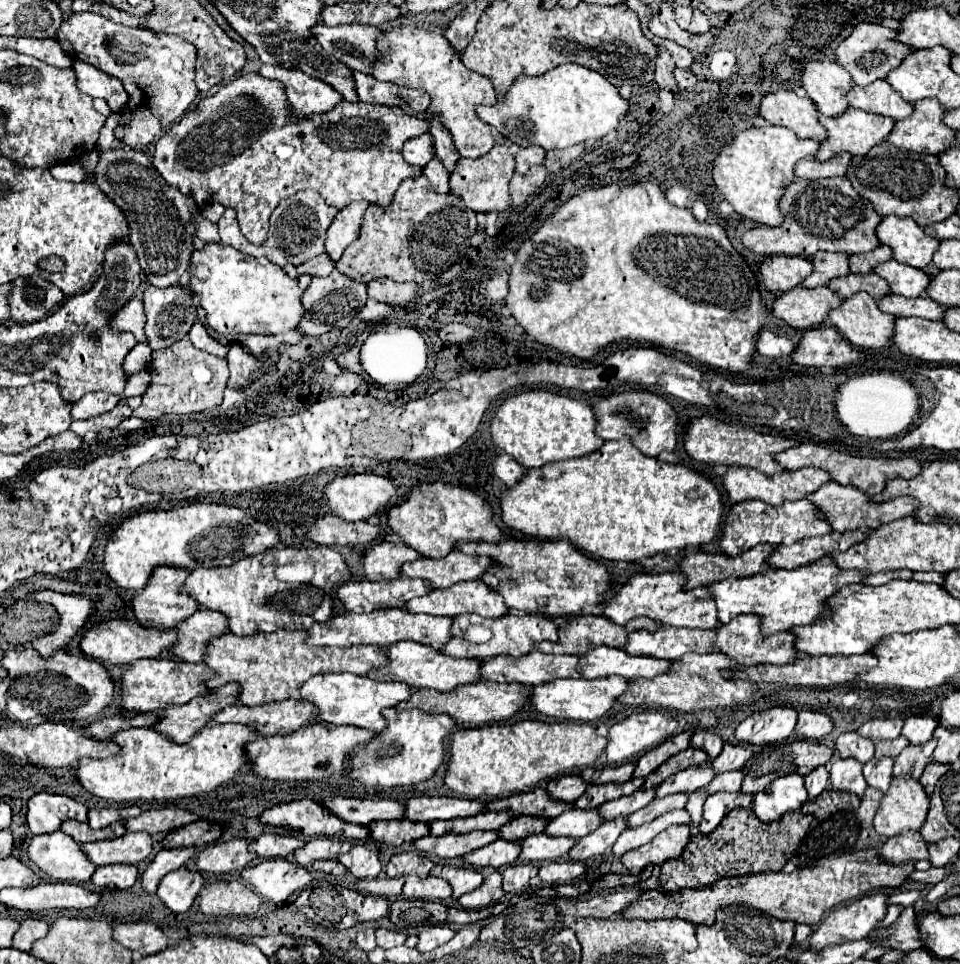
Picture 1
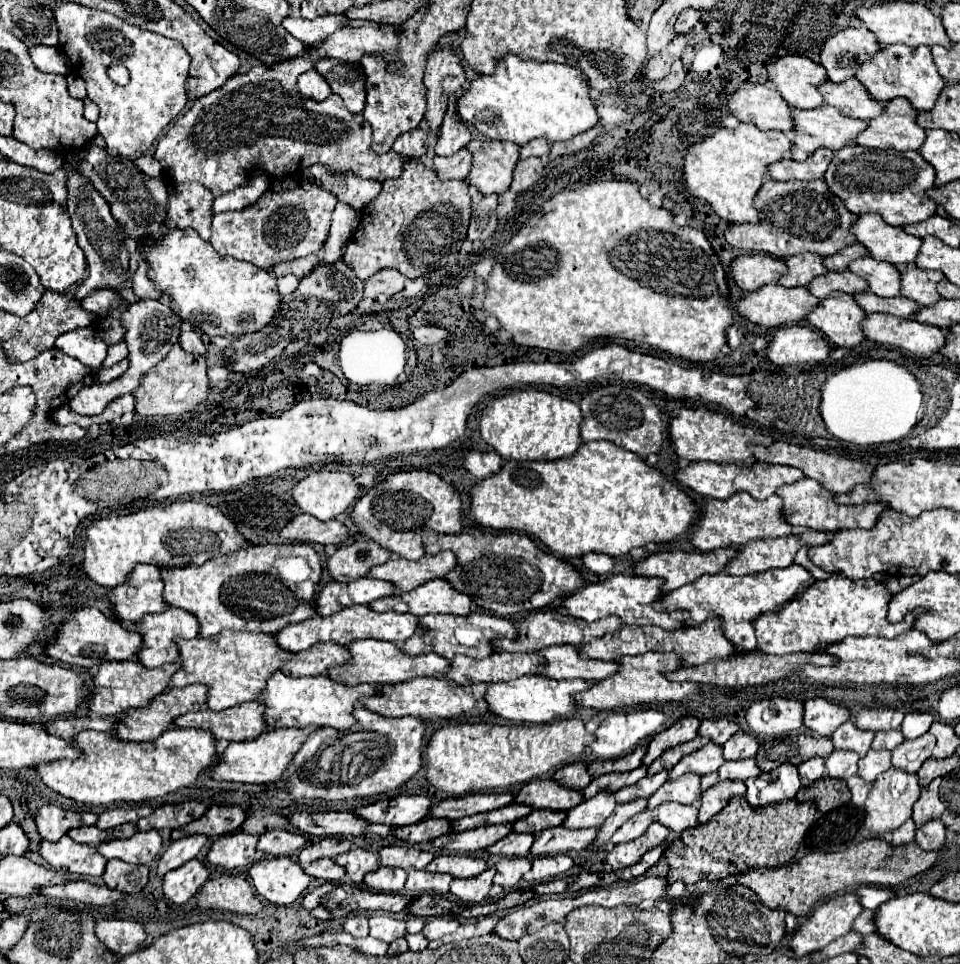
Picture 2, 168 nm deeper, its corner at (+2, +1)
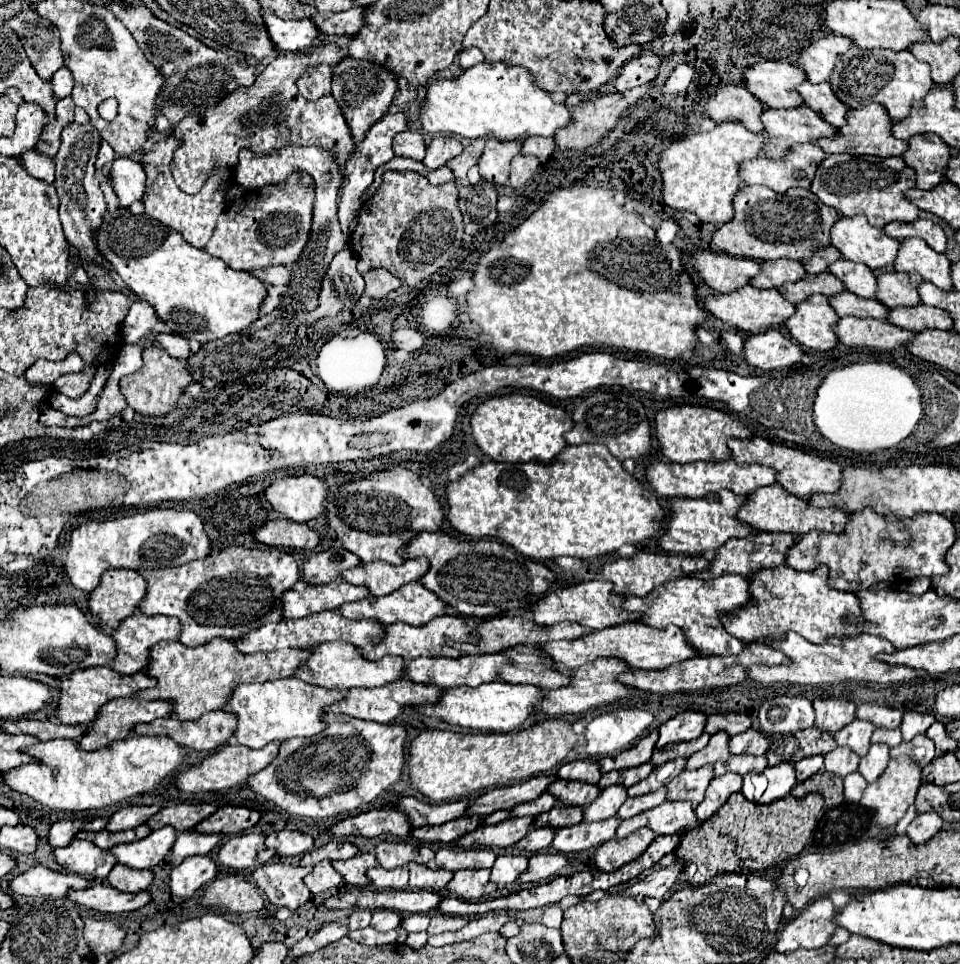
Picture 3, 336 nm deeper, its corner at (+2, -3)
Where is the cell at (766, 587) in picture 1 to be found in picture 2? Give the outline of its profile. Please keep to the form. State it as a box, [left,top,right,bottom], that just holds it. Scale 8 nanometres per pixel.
[656,564,816,650]

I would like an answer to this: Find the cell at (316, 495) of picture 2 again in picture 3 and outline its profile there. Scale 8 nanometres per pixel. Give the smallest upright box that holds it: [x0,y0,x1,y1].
[264,476,328,522]

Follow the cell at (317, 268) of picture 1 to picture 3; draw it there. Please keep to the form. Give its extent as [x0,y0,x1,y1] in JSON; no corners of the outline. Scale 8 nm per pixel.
[250,266,290,284]

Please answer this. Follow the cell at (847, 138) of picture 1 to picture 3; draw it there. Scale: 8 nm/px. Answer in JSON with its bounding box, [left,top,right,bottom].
[762,104,836,158]

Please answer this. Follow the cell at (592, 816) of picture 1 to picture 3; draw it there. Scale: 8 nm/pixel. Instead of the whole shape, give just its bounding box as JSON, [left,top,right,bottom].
[584,786,628,822]

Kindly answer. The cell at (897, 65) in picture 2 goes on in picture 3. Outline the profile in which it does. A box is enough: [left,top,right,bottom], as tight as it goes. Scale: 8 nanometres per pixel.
[830,46,934,120]

